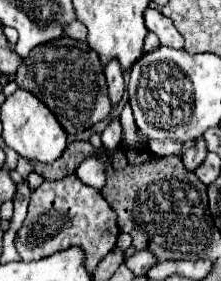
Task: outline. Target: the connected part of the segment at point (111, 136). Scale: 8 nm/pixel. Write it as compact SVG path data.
M119 119L109 123L109 127L101 133L101 141L103 141L103 147L109 149L109 151L119 147L119 143L121 143L121 125L119 125Z

